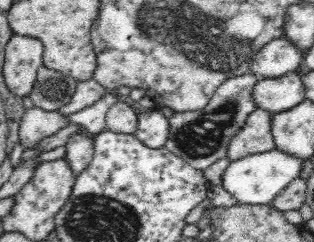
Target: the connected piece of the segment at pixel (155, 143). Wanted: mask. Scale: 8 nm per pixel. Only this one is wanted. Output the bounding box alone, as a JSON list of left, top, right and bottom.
[133,108,170,149]

